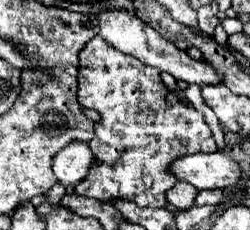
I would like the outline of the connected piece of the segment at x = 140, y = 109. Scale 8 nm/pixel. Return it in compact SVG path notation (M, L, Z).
M95 36L87 42L79 52L79 90L77 100L85 108L93 108L101 114L101 122L95 124L95 138L89 142L93 150L95 162L89 170L89 178L75 186L77 196L95 198L99 202L113 202L113 200L131 200L137 206L145 208L163 208L167 204L165 192L177 182L173 174L169 174L169 164L181 156L197 154L197 152L215 152L215 140L211 128L207 126L201 112L197 112L191 104L179 100L179 96L159 80L159 70L151 66L143 66L133 62L133 58L121 54L101 36Z

